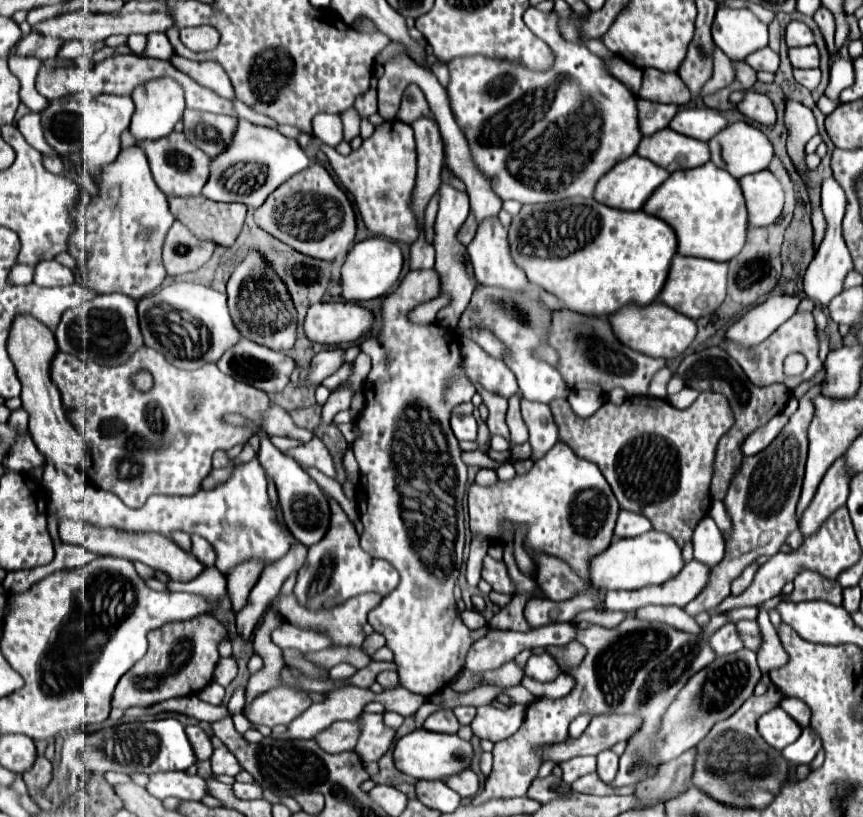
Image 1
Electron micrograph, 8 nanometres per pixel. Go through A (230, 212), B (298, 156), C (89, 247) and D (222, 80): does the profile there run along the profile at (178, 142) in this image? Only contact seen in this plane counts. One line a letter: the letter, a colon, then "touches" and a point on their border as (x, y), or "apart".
A: touches (183, 196)
B: touches (207, 175)
C: touches (150, 170)
D: apart

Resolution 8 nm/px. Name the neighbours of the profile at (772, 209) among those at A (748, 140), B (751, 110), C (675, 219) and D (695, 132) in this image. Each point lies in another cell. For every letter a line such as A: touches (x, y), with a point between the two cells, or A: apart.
A: touches (752, 174)
B: apart
C: touches (743, 201)
D: apart

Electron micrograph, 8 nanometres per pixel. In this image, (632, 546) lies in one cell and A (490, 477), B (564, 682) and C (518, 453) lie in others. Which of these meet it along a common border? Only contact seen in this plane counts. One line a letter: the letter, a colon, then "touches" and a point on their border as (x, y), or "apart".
A: apart
B: apart
C: apart

